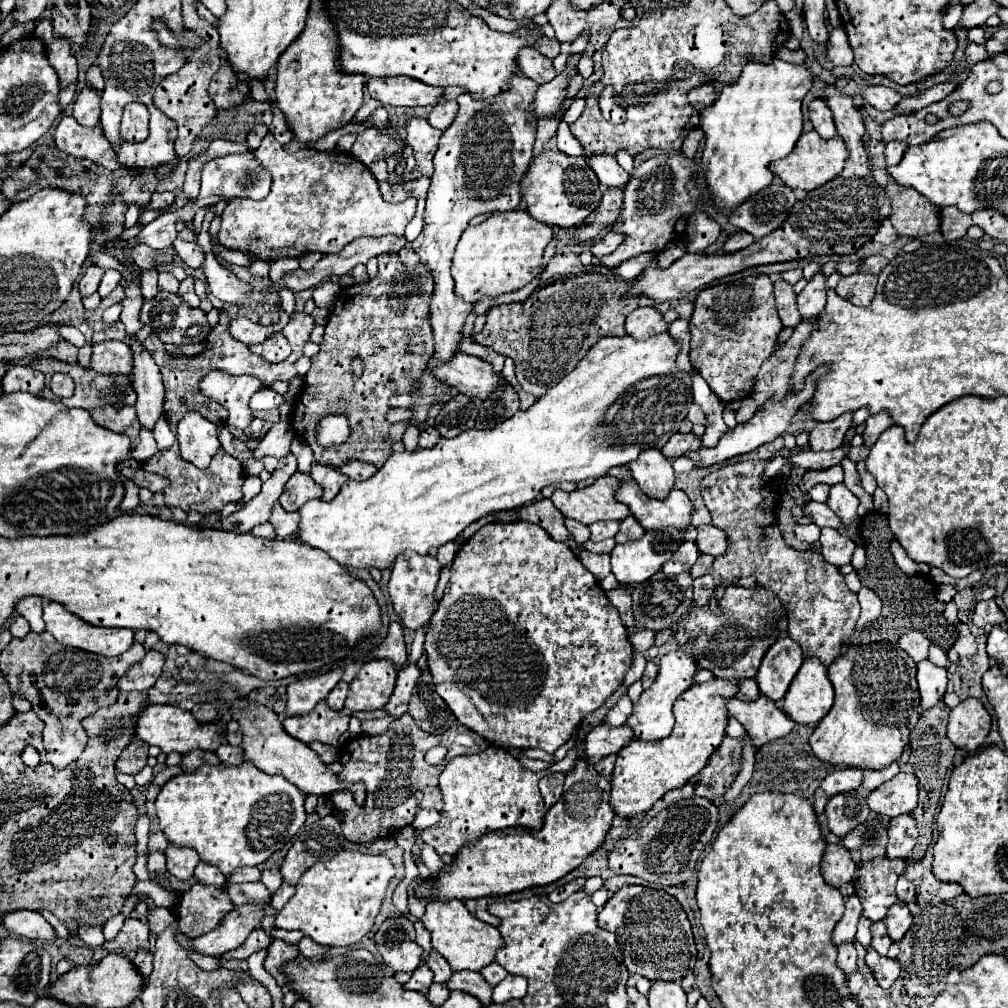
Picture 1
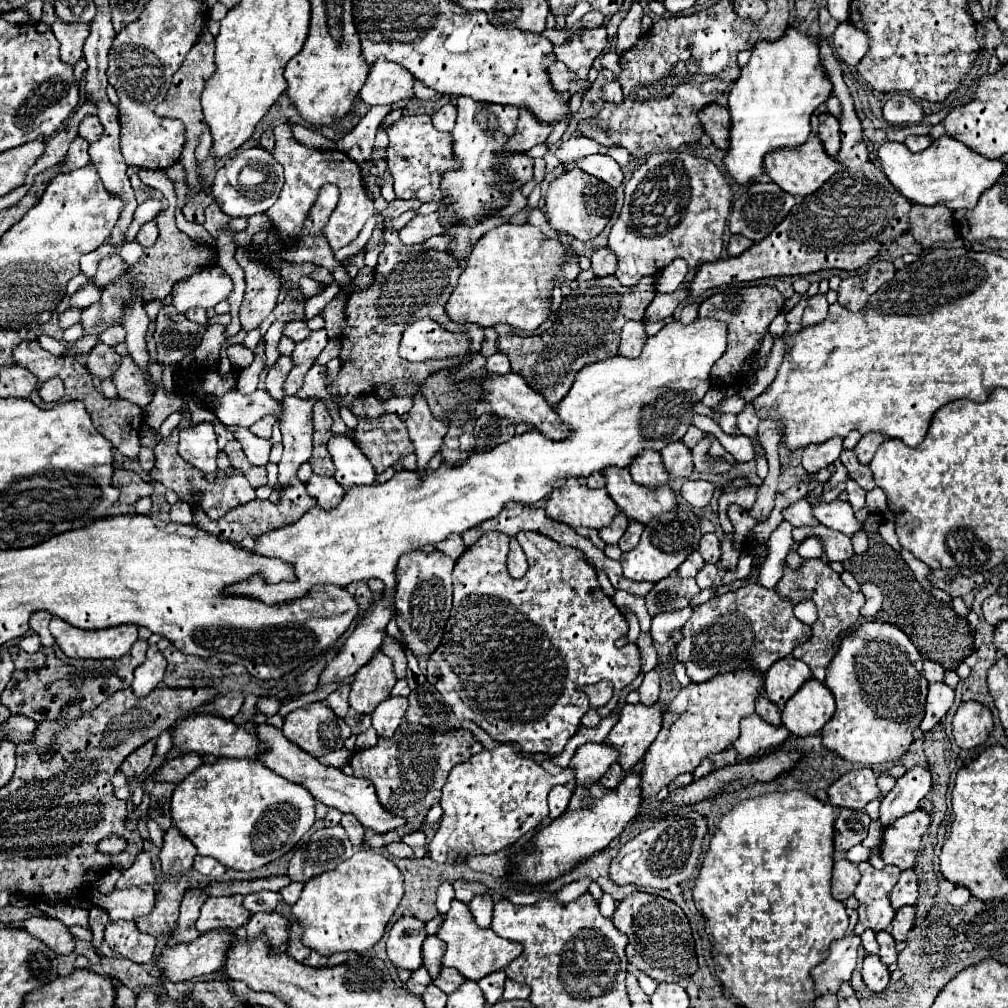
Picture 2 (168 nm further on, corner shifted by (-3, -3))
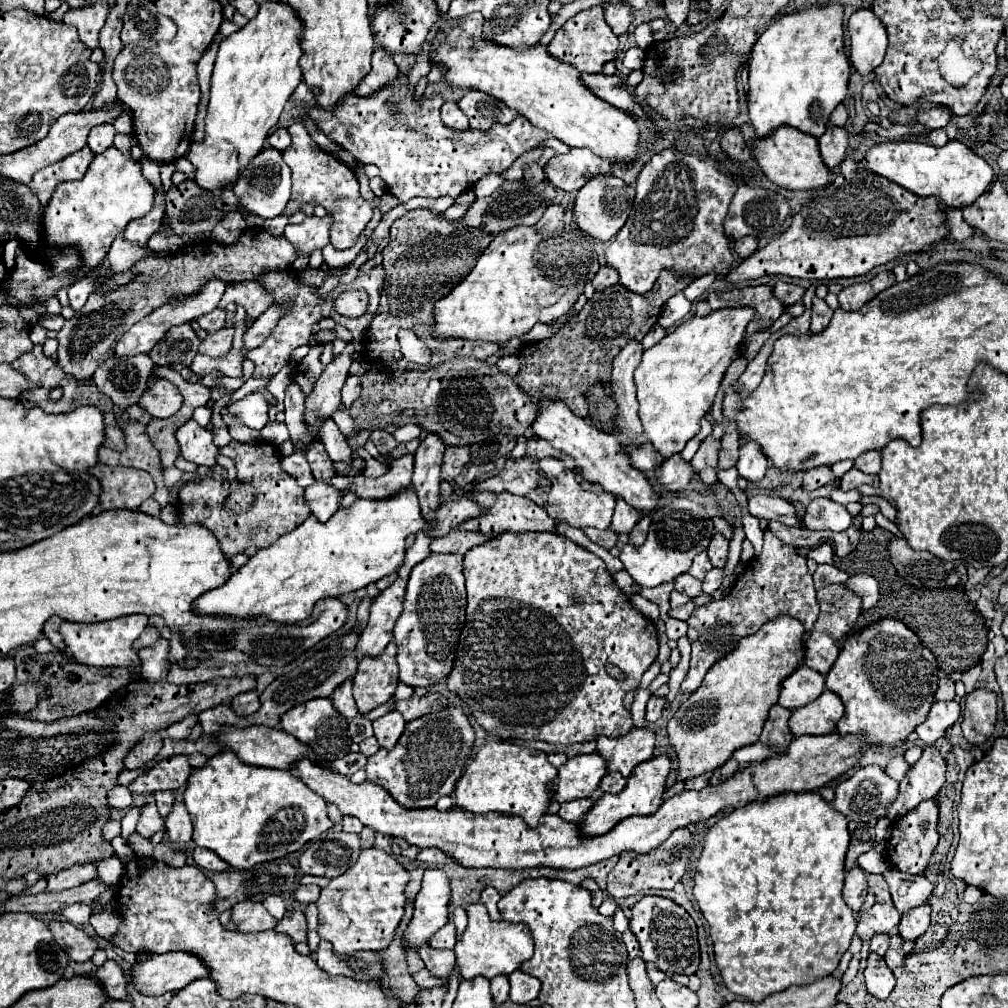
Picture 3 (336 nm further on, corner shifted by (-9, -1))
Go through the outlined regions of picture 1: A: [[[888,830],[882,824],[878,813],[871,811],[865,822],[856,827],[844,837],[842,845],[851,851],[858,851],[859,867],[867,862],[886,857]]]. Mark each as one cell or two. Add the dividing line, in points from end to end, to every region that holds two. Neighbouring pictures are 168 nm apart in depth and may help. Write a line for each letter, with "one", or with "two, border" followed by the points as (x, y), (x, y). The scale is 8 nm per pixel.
A: one

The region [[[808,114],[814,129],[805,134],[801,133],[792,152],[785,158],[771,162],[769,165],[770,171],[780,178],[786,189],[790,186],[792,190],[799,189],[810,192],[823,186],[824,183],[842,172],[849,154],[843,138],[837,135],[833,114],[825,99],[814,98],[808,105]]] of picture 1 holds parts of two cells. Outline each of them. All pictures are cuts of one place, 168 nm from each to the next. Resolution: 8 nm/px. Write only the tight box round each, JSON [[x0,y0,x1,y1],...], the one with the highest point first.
[[808,98,837,139],[769,130,849,192]]

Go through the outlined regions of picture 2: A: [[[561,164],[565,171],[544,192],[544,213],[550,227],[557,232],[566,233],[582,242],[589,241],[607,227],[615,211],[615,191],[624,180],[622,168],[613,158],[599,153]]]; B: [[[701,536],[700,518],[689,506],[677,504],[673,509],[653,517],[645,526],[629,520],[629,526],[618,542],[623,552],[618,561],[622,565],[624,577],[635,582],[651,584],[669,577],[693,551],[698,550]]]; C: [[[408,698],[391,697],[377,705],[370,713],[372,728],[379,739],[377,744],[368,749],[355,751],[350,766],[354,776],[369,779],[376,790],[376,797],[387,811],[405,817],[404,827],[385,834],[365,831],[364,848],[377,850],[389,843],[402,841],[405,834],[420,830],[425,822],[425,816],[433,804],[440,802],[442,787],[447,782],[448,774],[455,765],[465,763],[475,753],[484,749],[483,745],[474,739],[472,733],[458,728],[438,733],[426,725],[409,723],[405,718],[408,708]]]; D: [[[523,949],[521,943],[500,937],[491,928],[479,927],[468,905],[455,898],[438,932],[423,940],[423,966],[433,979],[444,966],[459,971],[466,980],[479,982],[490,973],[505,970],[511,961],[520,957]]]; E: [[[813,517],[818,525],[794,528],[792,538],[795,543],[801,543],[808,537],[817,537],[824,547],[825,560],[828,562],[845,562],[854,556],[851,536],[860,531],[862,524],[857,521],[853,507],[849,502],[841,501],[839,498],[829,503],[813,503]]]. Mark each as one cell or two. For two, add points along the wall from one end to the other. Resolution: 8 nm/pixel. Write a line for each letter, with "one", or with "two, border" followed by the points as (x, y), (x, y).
A: two, border (564, 172), (578, 167), (604, 180), (615, 188)
B: two, border (644, 526), (637, 544), (623, 552)
C: two, border (403, 719), (390, 737), (379, 738)
D: two, border (436, 933), (445, 943), (441, 958), (442, 965)
E: two, border (818, 524), (824, 524), (829, 528), (840, 531), (849, 538)

